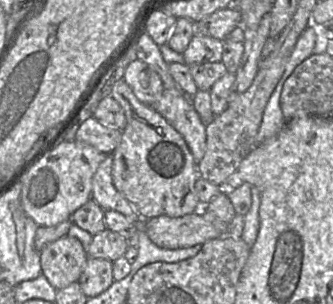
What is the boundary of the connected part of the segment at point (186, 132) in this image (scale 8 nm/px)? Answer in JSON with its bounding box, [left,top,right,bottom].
[150,89,206,164]

